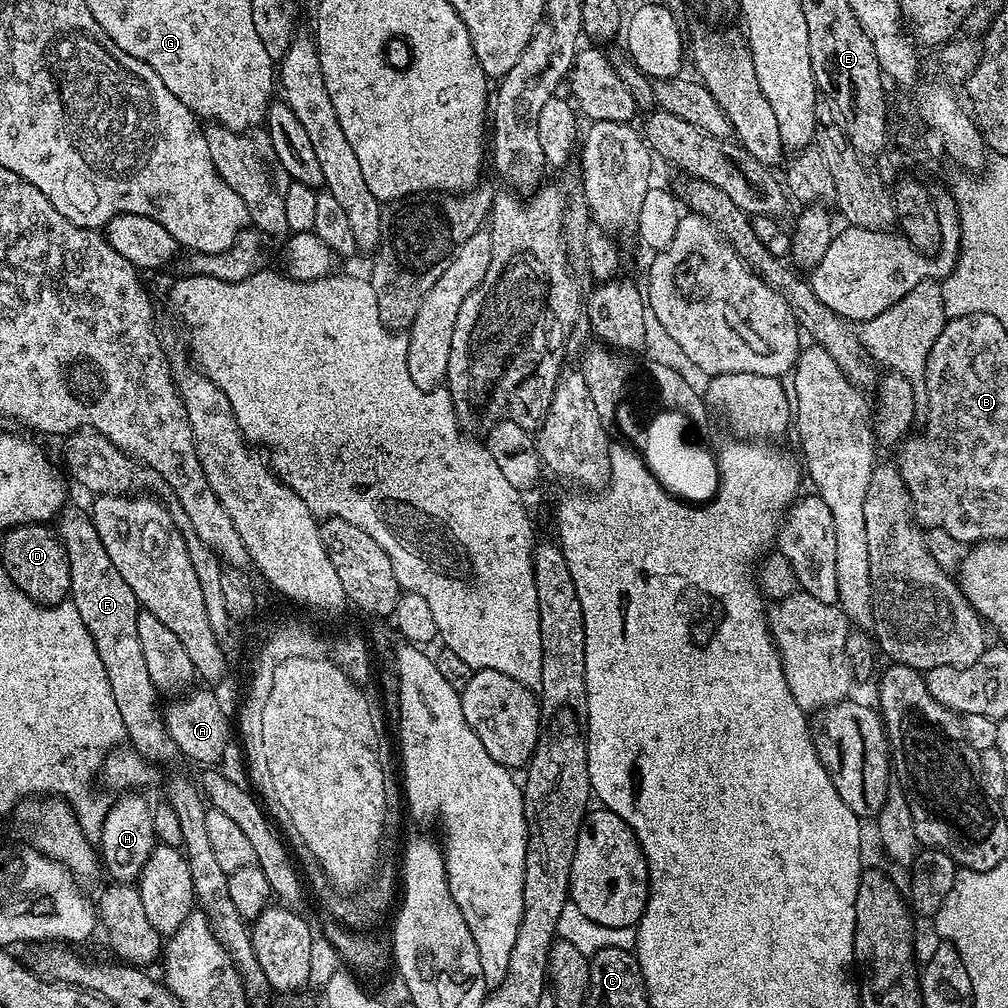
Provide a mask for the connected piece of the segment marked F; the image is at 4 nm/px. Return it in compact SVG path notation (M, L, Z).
M65 507L58 517L58 535L70 562L70 601L81 612L102 658L115 705L125 724L127 743L152 762L161 762L167 756L175 757L174 738L170 738L170 730L166 730L162 704L156 701L158 693L154 682L150 682L150 673L146 671L142 655L138 638L138 614L142 609L134 590L126 586L126 578L122 578L122 574L118 574L118 566L110 562L110 554L106 554L106 546L102 546L102 538L98 538L98 530L94 530L92 517L85 509L83 512L80 508Z

